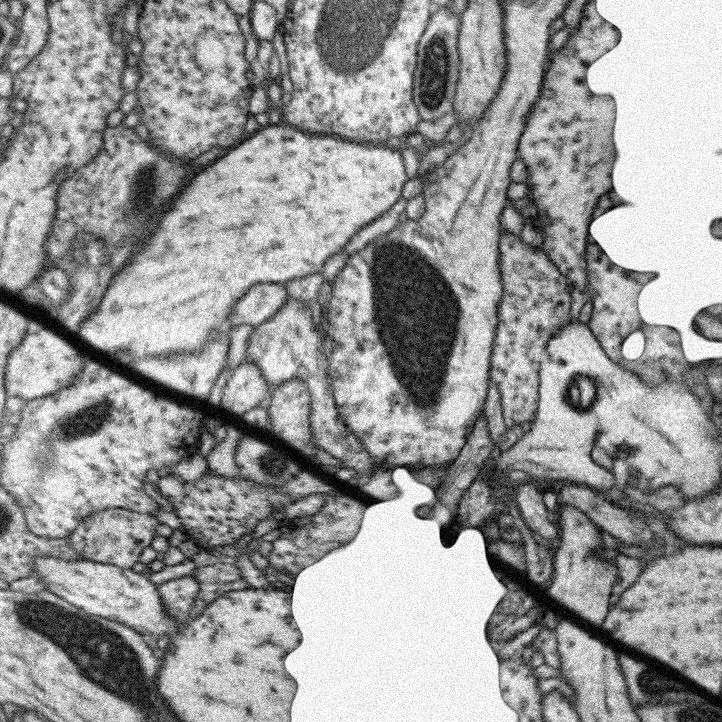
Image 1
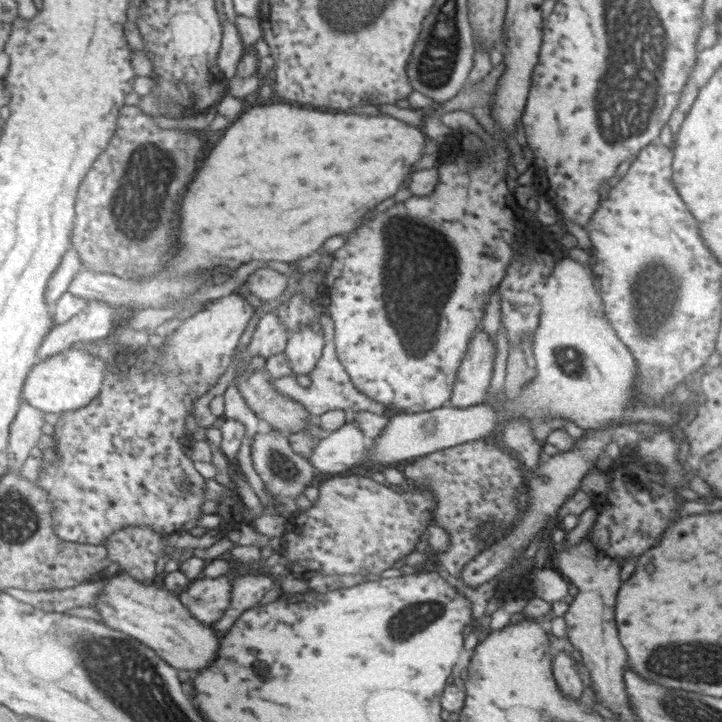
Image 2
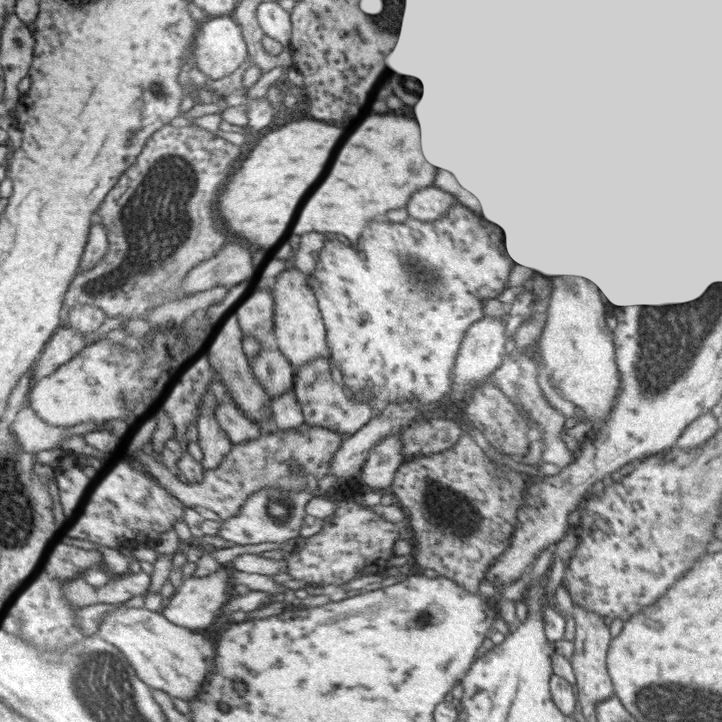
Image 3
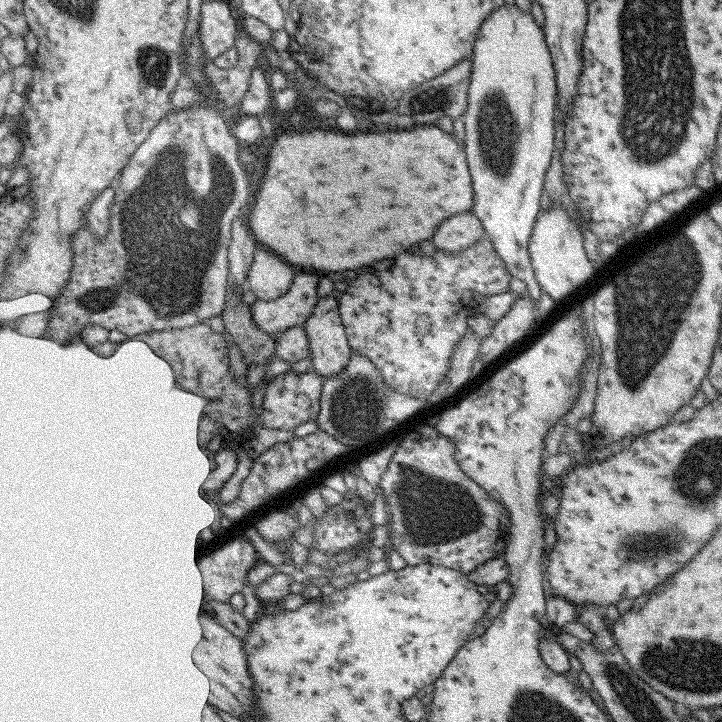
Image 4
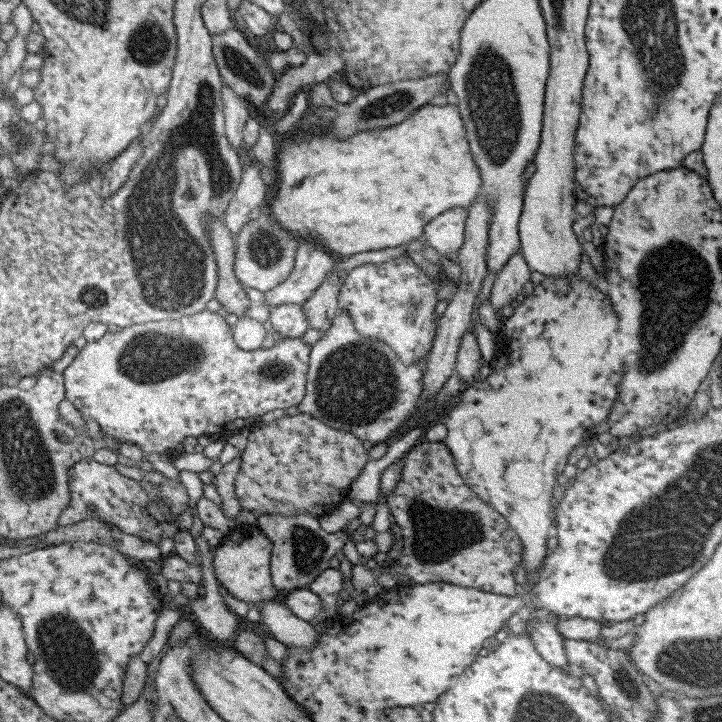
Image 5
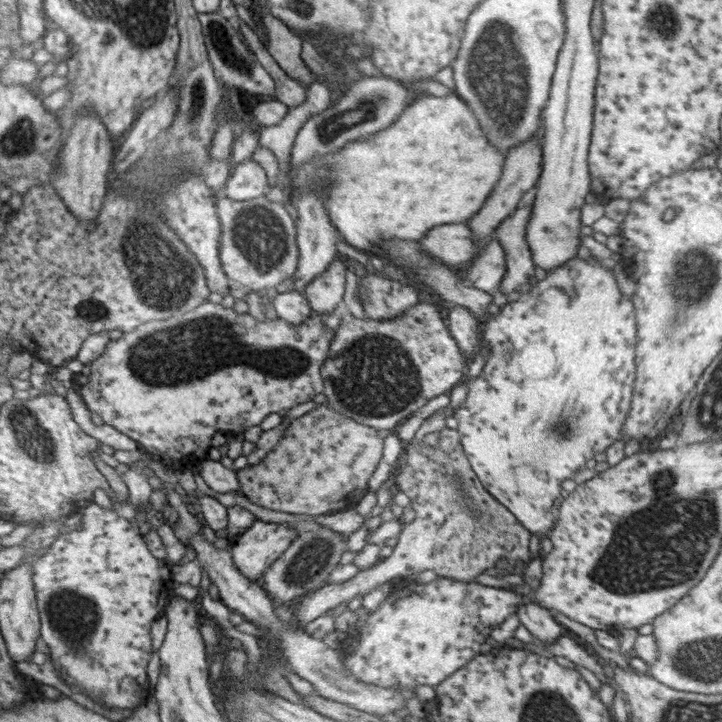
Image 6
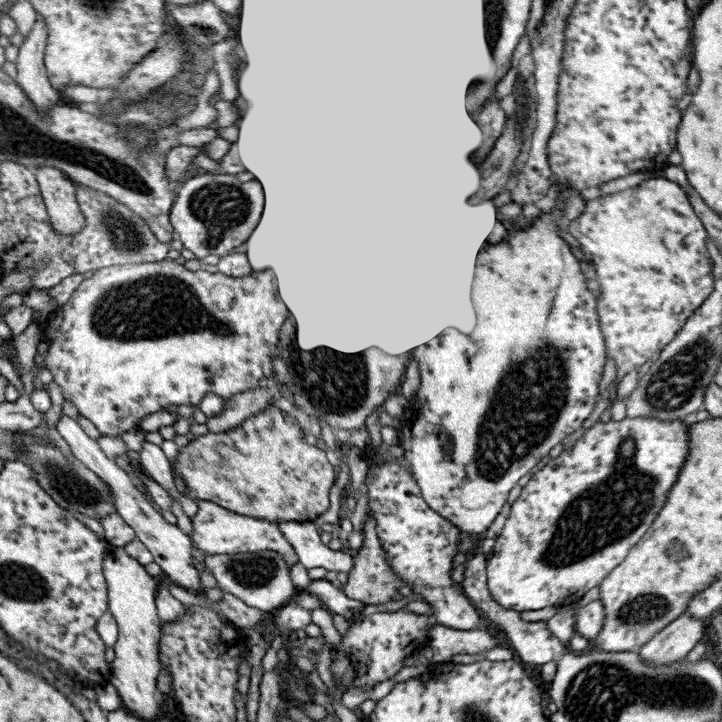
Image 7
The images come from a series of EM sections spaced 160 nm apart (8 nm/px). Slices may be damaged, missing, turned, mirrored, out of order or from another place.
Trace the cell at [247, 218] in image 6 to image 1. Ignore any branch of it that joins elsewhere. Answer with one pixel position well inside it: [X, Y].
[256, 305]

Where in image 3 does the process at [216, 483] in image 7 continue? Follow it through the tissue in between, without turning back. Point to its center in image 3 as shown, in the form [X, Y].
[267, 464]

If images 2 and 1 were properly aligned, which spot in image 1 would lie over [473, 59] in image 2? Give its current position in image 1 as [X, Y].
[470, 84]

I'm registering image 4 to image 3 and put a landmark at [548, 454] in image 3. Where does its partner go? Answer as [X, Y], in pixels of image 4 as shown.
[543, 446]

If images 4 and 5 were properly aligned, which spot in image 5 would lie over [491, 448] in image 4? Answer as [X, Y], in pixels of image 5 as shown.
[499, 460]

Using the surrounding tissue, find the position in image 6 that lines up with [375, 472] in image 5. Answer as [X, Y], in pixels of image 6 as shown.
[390, 461]

